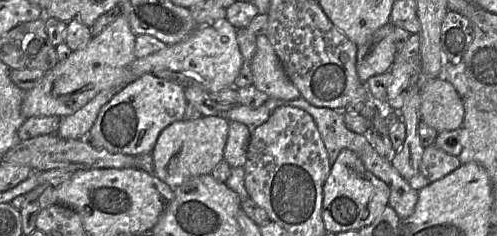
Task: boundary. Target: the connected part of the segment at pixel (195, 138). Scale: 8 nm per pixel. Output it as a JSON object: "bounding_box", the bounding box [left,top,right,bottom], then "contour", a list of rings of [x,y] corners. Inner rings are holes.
{"bounding_box":[152,116,228,190],"contour":[[[202,116],[196,120],[181,120],[167,126],[159,135],[152,150],[155,176],[173,190],[190,179],[209,175],[224,160],[228,137],[228,121],[220,116]]]}

